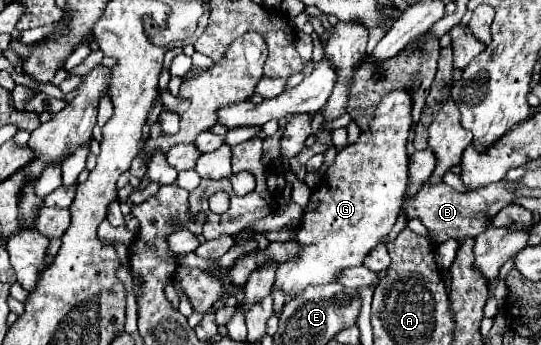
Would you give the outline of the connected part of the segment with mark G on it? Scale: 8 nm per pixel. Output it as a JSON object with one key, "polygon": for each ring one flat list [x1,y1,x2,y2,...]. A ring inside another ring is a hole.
{"polygon":[[406,88,386,94,376,108,370,130,362,132,354,146,346,146,342,152,336,154,334,164,326,172,326,180,322,182,322,188,316,189,304,210,302,228,298,232,298,242,304,244,304,250,296,258,278,266,276,280,272,284,272,292,280,290,286,298,296,298,308,286,338,282,338,276,344,268,360,266,364,262,364,258,368,256,368,252,376,244,380,244,384,236,388,236,396,218,400,216,402,196,404,196,406,184,408,184,406,140,408,140,408,130,412,126,410,108,412,108,412,98]]}

